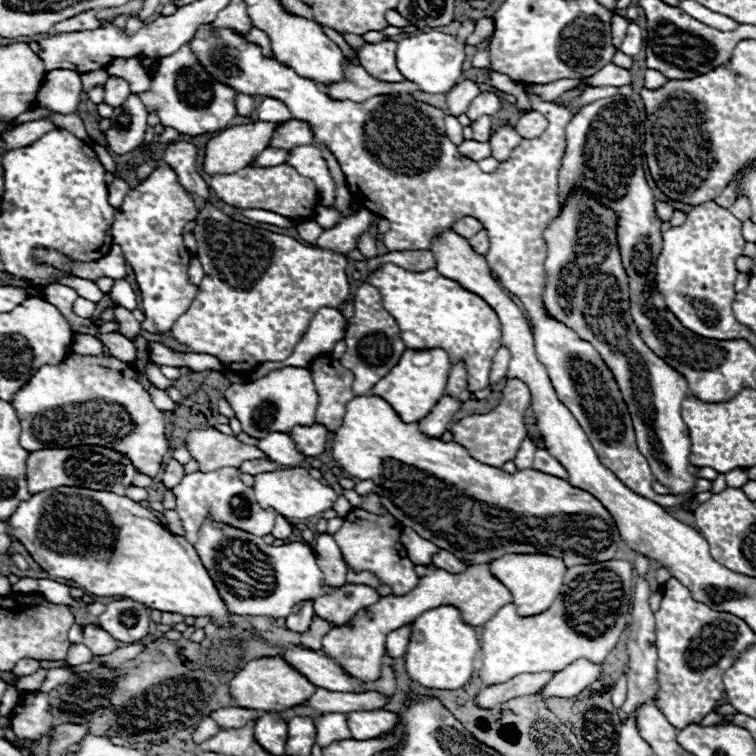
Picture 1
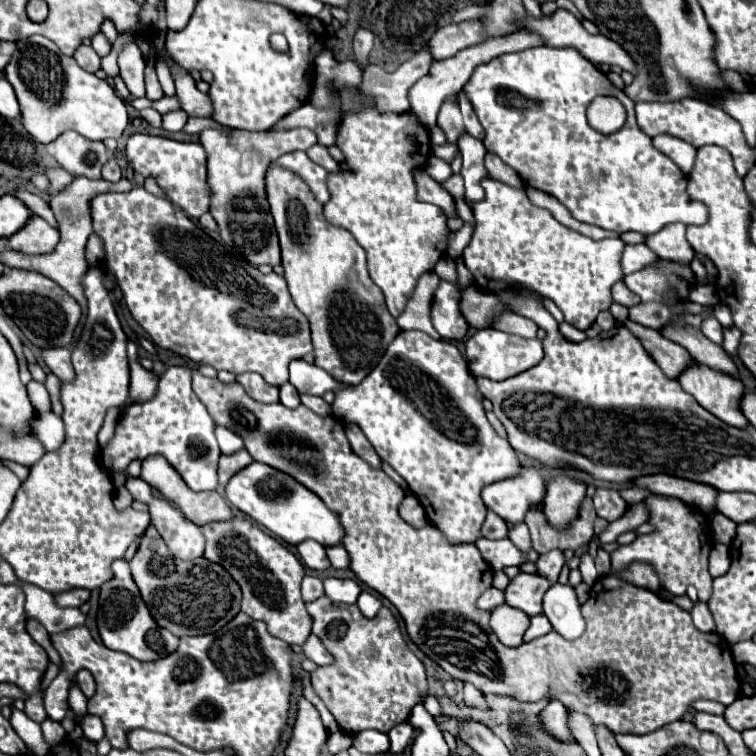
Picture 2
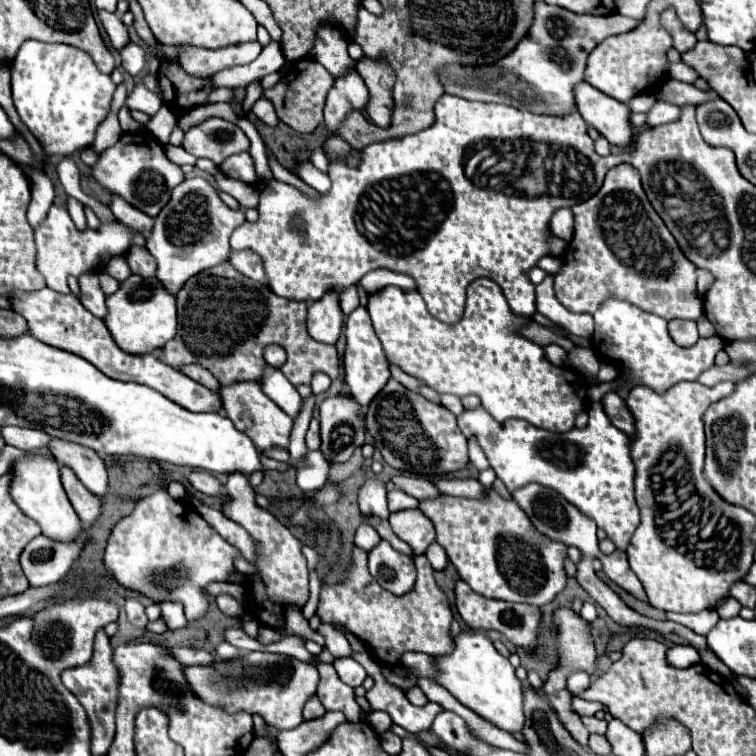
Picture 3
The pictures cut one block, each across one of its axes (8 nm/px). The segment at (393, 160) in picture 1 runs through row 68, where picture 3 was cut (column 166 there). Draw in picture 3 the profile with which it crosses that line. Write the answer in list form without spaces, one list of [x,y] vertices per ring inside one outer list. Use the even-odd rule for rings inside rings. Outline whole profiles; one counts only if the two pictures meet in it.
[[[204,178],[184,180],[172,190],[170,202],[162,208],[162,214],[158,214],[156,224],[148,236],[146,248],[158,264],[156,280],[168,294],[176,296],[188,278],[228,260],[230,234],[244,222],[244,210],[222,208],[218,192]]]

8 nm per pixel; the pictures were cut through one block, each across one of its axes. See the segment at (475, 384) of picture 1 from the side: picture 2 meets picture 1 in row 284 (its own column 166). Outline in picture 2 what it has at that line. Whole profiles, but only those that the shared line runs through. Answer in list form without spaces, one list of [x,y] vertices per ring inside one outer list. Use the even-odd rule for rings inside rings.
[[[168,368],[158,382],[154,398],[142,404],[130,404],[118,418],[112,440],[102,450],[102,462],[106,470],[126,470],[132,460],[144,460],[154,454],[162,454],[180,478],[194,492],[206,492],[218,488],[218,458],[220,448],[214,436],[214,420],[202,406],[192,390],[192,378],[188,368]]]

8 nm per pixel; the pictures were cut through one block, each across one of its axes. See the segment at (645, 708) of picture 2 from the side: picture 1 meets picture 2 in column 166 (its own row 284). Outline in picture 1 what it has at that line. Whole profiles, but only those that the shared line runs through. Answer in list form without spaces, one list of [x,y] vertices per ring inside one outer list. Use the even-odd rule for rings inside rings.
[[[362,284],[356,288],[354,294],[354,316],[348,320],[346,326],[346,354],[340,358],[340,364],[354,372],[352,390],[356,396],[366,396],[378,380],[382,380],[400,360],[406,350],[406,344],[400,338],[400,328],[392,314],[382,308],[382,296],[370,284]]]

